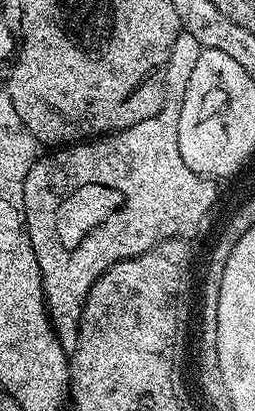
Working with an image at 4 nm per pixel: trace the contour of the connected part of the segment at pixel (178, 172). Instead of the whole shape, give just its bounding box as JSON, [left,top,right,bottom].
[23,31,219,349]

